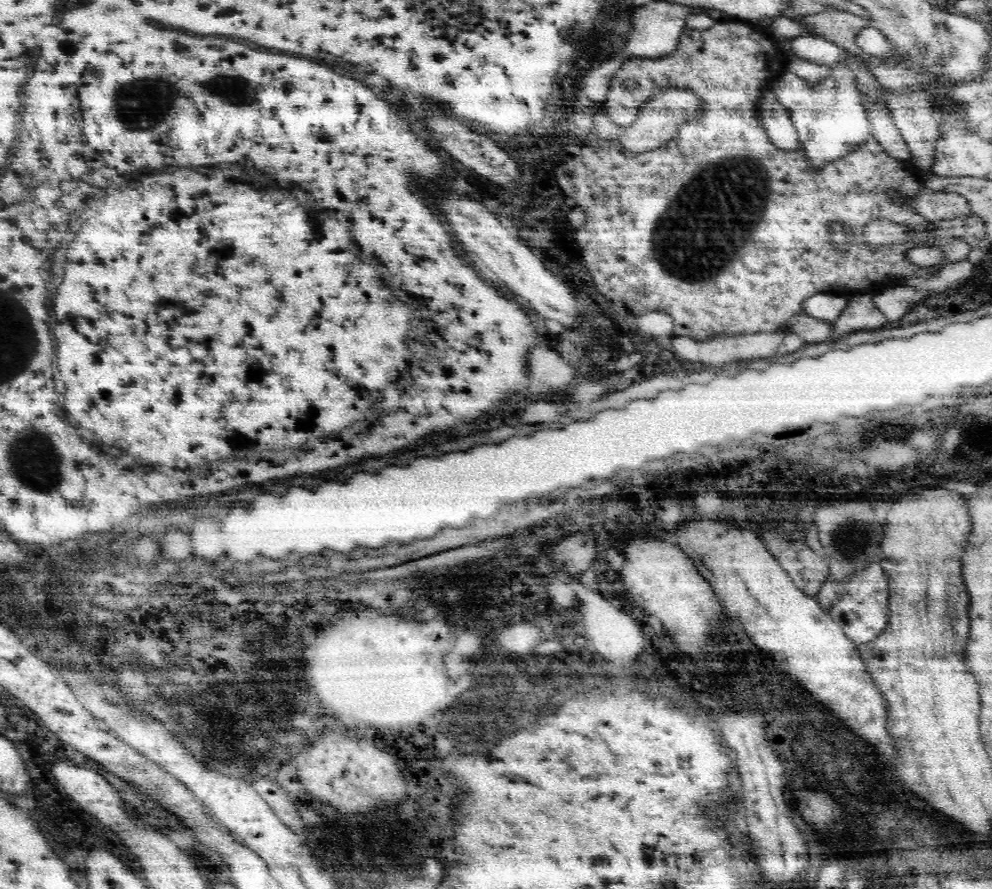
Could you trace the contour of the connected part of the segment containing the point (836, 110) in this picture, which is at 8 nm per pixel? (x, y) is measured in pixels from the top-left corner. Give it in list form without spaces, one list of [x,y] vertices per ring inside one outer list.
[[[836,63],[831,66],[828,78],[810,87],[804,79],[782,69],[769,85],[768,90],[772,90],[778,102],[790,111],[798,131],[799,145],[806,149],[808,163],[816,171],[826,163],[850,154],[864,141],[875,143],[867,109],[859,97],[855,73],[846,63]]]

